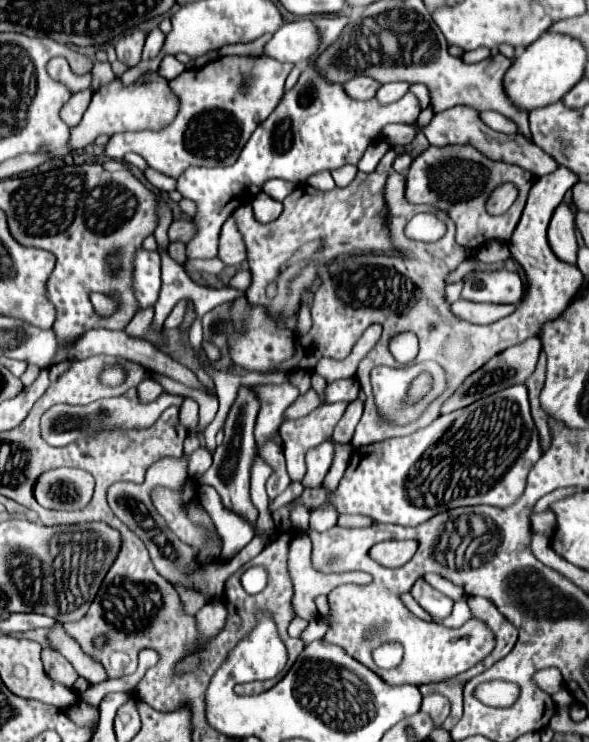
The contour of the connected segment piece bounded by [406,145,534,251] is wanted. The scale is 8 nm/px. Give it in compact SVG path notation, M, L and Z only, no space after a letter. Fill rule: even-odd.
M446 145L446 147L428 147L422 155L418 155L408 173L406 173L406 199L414 205L432 205L434 209L444 211L456 225L456 243L464 249L478 251L488 241L510 241L512 231L520 219L520 213L526 203L528 183L532 187L534 177L518 167L504 161L494 161L480 153L474 145ZM504 183L514 183L520 191L516 203L508 209L508 213L494 217L486 211L486 201L494 189ZM488 215L488 225L486 225Z

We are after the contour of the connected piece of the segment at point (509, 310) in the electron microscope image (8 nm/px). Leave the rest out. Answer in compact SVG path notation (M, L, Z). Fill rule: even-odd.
M458 299L452 303L452 313L468 323L490 325L496 323L516 311L516 305L488 305L488 303L472 303L466 299Z

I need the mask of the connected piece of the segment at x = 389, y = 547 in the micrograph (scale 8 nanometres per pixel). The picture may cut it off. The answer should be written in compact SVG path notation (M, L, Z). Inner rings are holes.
M406 539L406 541L382 541L376 543L370 549L370 557L384 565L384 567L400 567L404 563L408 563L412 559L412 555L418 549L418 541L414 539Z

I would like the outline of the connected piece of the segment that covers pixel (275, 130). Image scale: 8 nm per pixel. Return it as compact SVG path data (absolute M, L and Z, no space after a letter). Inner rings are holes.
M316 17L314 19L314 25L316 25L318 35L320 35L318 51L308 59L306 69L302 71L298 83L288 93L284 93L284 97L280 99L280 103L272 111L272 115L256 127L256 131L252 133L250 141L246 143L246 147L242 149L238 161L234 165L212 167L212 169L210 167L188 167L178 177L178 191L186 199L196 201L196 205L198 205L198 213L194 219L196 219L196 225L200 227L200 231L198 231L196 239L192 239L192 243L186 245L188 259L212 259L212 257L216 257L218 235L220 235L220 227L222 227L224 219L228 219L228 215L234 213L234 209L238 205L250 203L262 191L262 185L268 179L284 179L284 181L298 185L298 183L304 183L314 173L334 171L334 169L340 169L344 165L358 165L366 147L380 141L378 137L382 137L382 131L386 125L390 125L390 123L416 123L416 119L420 115L420 103L418 103L418 97L414 93L408 91L402 99L388 103L388 105L382 105L378 99L356 101L344 91L342 83L330 83L316 67L316 59L342 35L348 21L350 21L348 17Z

